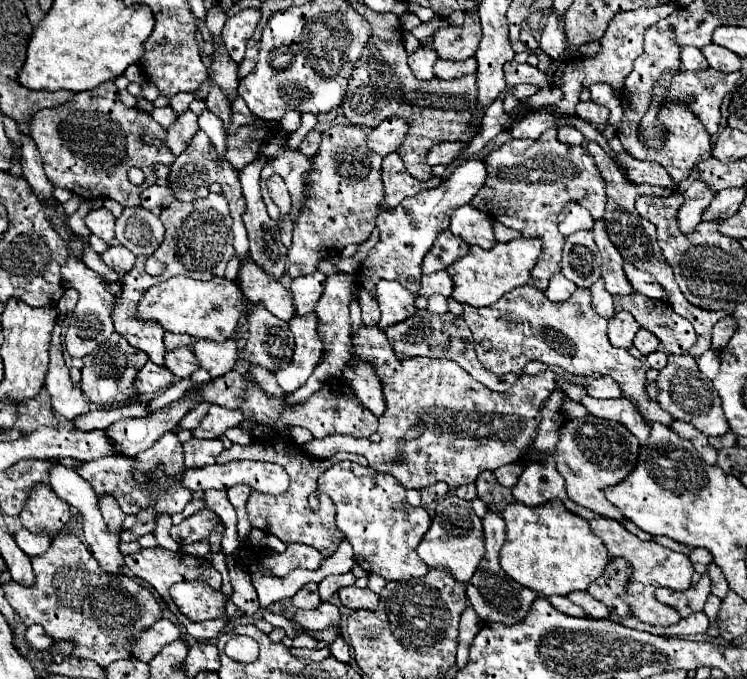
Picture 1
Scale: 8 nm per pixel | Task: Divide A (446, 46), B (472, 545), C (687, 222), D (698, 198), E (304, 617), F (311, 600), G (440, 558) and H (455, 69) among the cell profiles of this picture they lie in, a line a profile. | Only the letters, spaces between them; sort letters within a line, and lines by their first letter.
A
B G
C D
E
F
H

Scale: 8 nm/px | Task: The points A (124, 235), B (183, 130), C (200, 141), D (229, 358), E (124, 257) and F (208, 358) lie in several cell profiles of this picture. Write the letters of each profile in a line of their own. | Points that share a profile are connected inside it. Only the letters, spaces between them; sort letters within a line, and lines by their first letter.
A
B
C
D F
E

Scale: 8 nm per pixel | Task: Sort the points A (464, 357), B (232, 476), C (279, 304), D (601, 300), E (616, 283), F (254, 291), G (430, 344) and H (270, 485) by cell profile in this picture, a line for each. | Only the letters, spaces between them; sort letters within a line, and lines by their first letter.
A G
B H
C F
D
E

